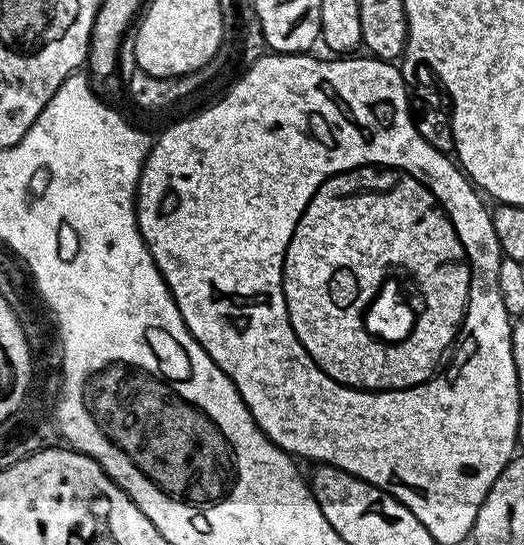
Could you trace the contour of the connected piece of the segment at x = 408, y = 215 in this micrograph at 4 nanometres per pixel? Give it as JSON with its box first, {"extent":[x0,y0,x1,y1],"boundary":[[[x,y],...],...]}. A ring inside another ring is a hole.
{"extent":[281,171,469,391],"boundary":[[[353,171],[353,175],[341,175],[341,179],[333,179],[333,183],[329,183],[329,187],[321,187],[321,195],[317,195],[317,199],[313,199],[313,207],[309,207],[309,215],[305,215],[305,219],[301,219],[301,227],[297,227],[297,235],[292,235],[293,247],[286,249],[289,253],[289,271],[284,268],[281,271],[281,284],[285,294],[287,313],[291,321],[291,329],[295,333],[295,337],[299,337],[303,349],[307,349],[307,353],[315,361],[315,365],[319,365],[319,369],[323,369],[323,373],[327,373],[327,377],[343,384],[344,387],[358,387],[360,391],[402,391],[408,387],[417,387],[420,383],[426,383],[428,379],[433,378],[438,370],[437,362],[441,358],[443,358],[442,360],[446,358],[445,350],[449,346],[451,346],[450,348],[454,346],[461,329],[461,323],[465,320],[465,312],[469,310],[469,301],[465,297],[465,287],[469,287],[469,263],[465,263],[465,259],[469,259],[469,251],[465,251],[465,243],[461,243],[461,239],[457,239],[458,230],[457,219],[453,219],[449,207],[445,207],[445,203],[441,203],[441,195],[437,195],[437,199],[429,199],[429,191],[425,191],[425,187],[417,187],[417,183],[413,183],[413,179],[405,179],[405,175],[393,175],[393,171]],[[361,263],[421,263],[421,291],[425,291],[425,275],[429,275],[429,279],[433,279],[433,303],[425,303],[425,315],[421,315],[421,323],[417,323],[417,331],[413,331],[413,339],[409,339],[409,343],[401,343],[401,347],[381,347],[381,343],[373,343],[373,339],[365,339],[365,335],[361,335],[361,323],[357,323],[357,307],[349,307],[349,303],[345,303],[345,299],[341,299],[341,295],[337,295],[337,291],[329,291],[329,287],[325,287],[325,283],[329,283],[329,279],[333,279],[333,283],[337,283],[337,279],[341,279],[341,287],[345,287],[345,279],[349,279],[349,275],[353,275],[353,271],[361,271]]]}

